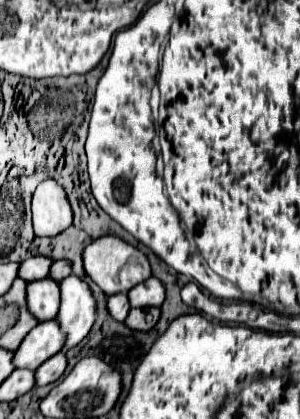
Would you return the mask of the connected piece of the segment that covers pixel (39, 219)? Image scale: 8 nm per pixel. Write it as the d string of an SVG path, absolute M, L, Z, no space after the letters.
M52 178L38 184L32 194L34 232L38 236L54 236L72 224L72 208L60 182Z

